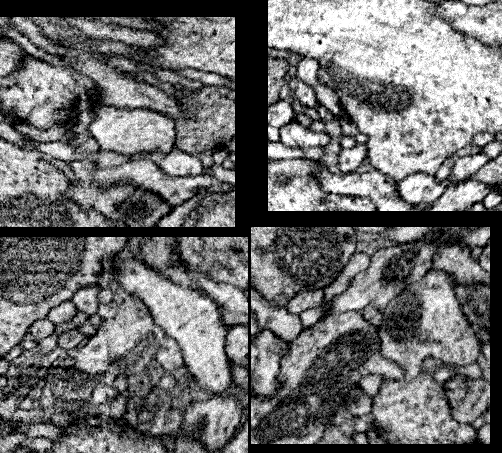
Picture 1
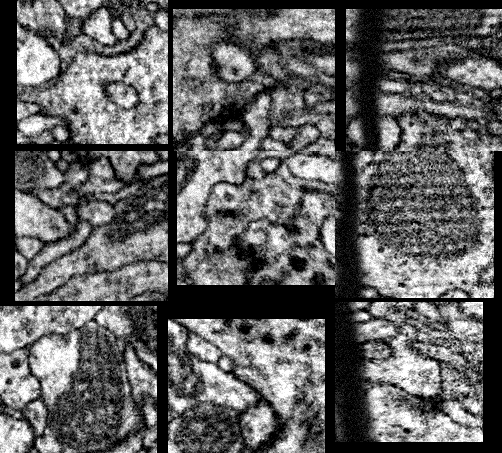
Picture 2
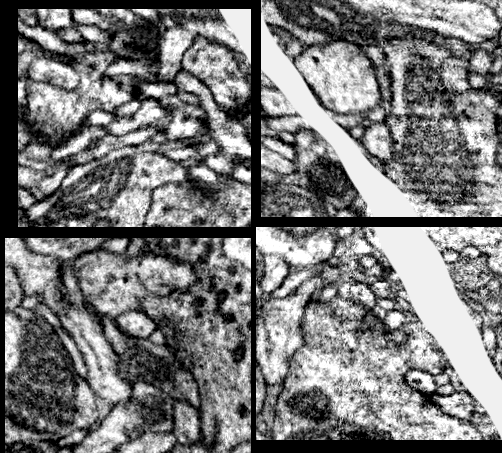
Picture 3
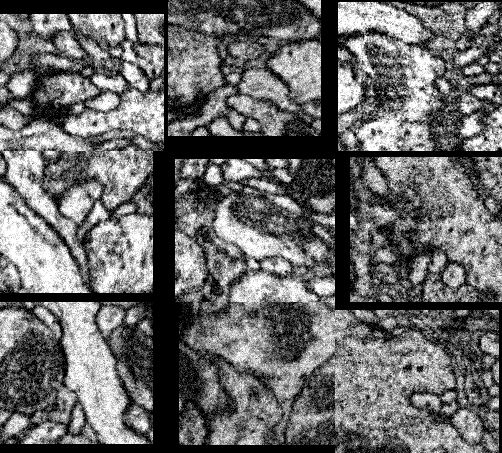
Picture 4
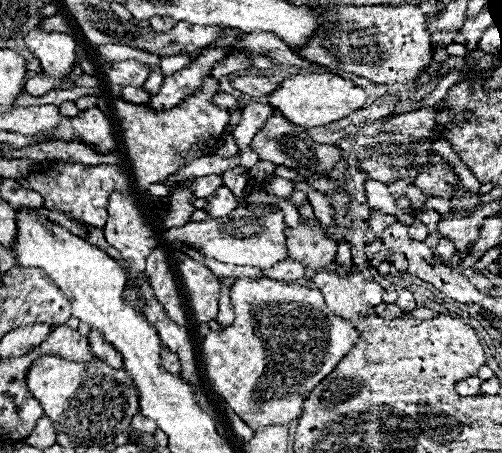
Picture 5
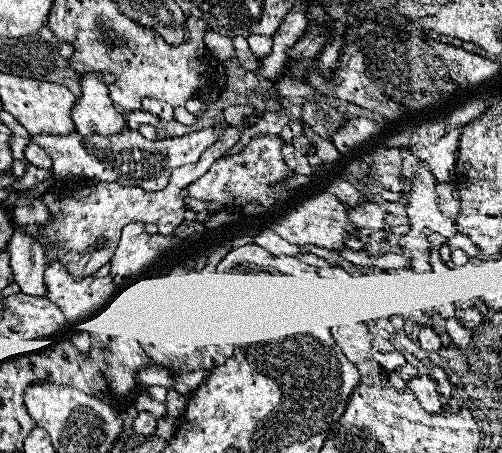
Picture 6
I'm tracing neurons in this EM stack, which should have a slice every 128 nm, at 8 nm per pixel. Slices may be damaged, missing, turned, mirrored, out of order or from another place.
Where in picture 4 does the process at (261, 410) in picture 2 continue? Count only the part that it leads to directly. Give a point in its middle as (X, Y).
(195, 429)

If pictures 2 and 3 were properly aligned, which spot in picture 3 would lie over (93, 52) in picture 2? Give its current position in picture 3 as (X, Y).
(36, 35)

